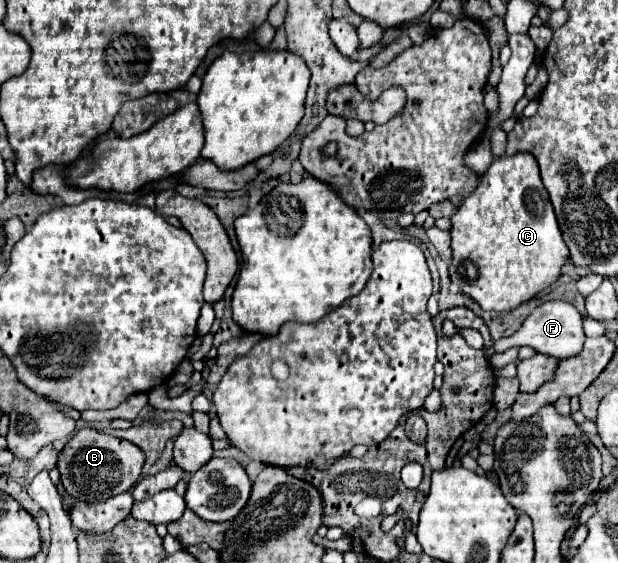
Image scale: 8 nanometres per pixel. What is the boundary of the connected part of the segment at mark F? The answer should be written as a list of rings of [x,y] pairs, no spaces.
[[[546,301],[542,305],[538,305],[522,323],[522,327],[506,339],[500,339],[494,343],[494,351],[506,351],[508,347],[522,347],[522,345],[530,345],[534,347],[538,353],[544,355],[552,355],[556,359],[568,359],[574,357],[576,353],[580,353],[582,345],[584,345],[584,329],[582,329],[582,315],[576,311],[574,305],[564,303],[564,301]]]

